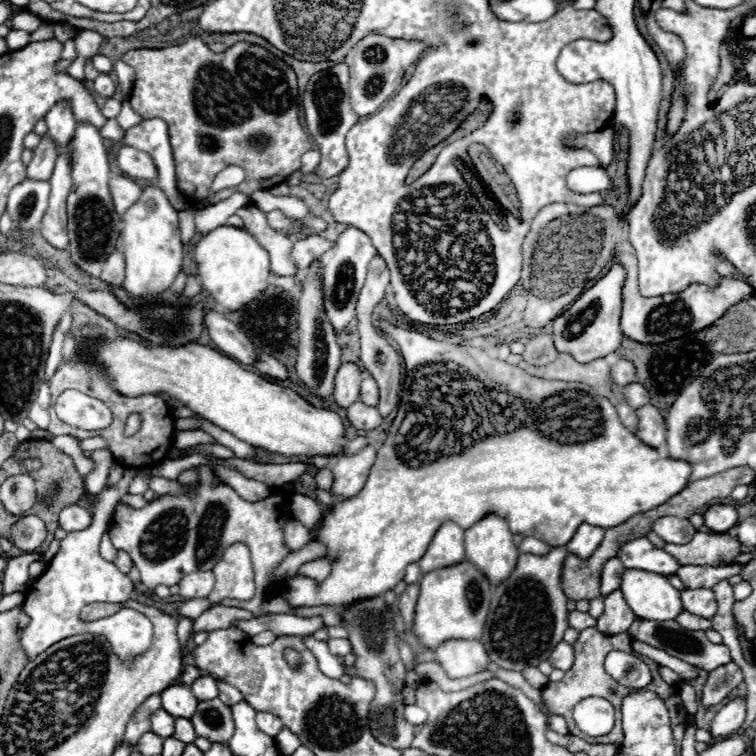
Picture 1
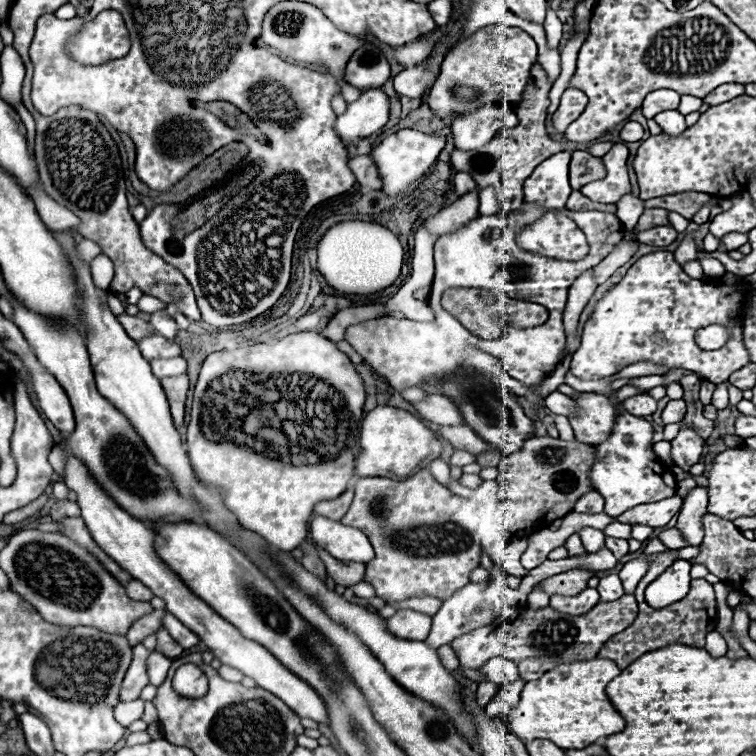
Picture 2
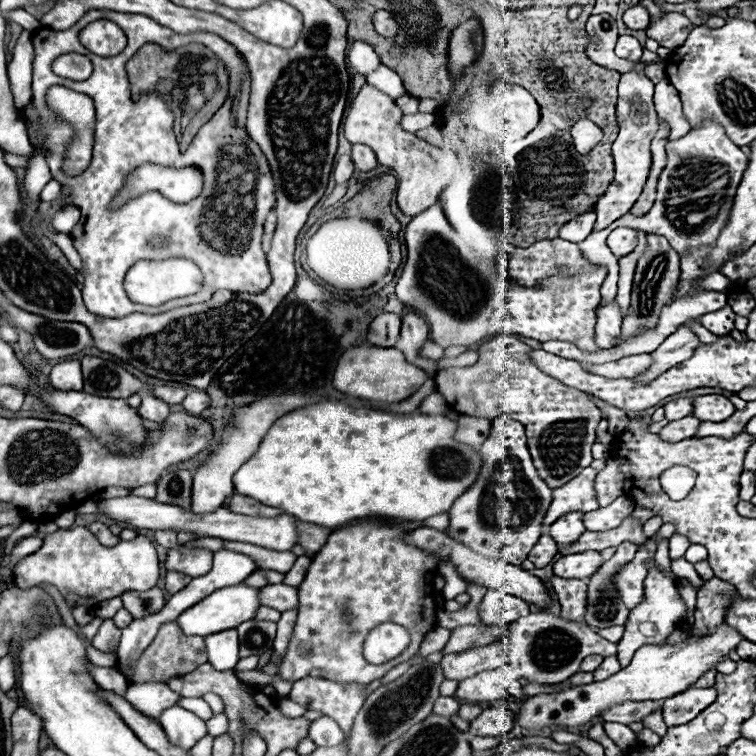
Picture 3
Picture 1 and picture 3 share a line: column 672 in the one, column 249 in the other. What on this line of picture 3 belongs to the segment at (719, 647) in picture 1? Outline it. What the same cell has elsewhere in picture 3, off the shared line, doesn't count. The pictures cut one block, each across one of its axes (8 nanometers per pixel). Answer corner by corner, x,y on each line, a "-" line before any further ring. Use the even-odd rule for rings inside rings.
250,620
246,624
240,624
236,630
238,630
238,638
240,638
240,658
264,654
266,650
272,648
272,642
276,636
274,622

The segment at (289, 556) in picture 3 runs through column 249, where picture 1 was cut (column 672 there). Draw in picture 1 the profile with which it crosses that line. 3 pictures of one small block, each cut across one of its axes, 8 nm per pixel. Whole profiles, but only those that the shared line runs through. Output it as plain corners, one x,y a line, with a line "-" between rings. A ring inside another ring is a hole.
696,532
688,544
666,544
664,550
684,564
728,566
742,554
742,544
726,532

